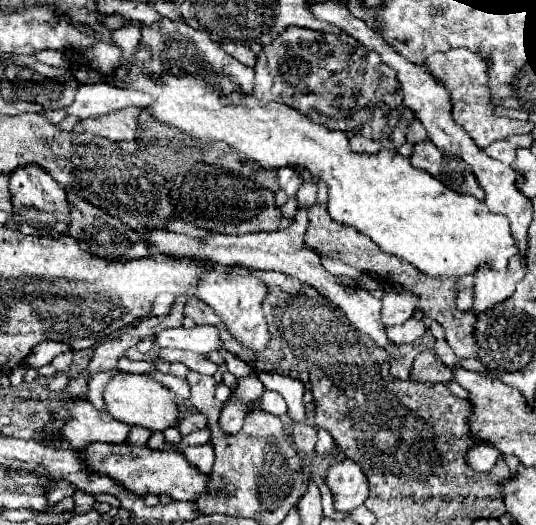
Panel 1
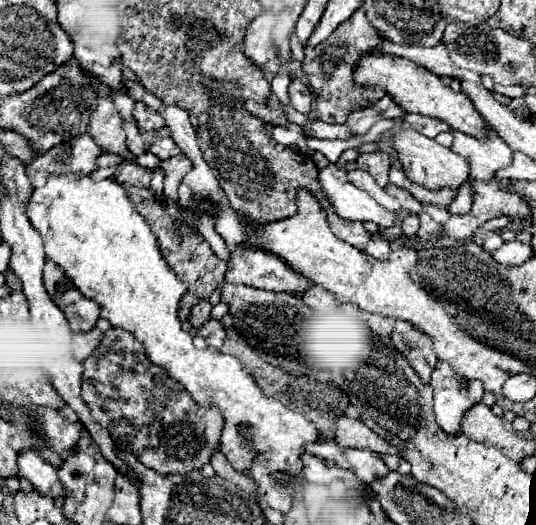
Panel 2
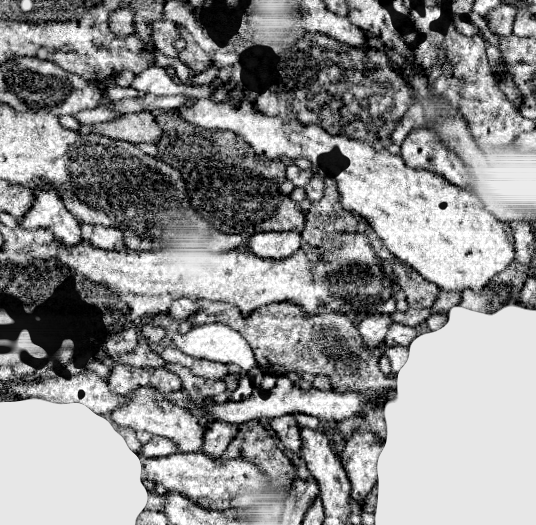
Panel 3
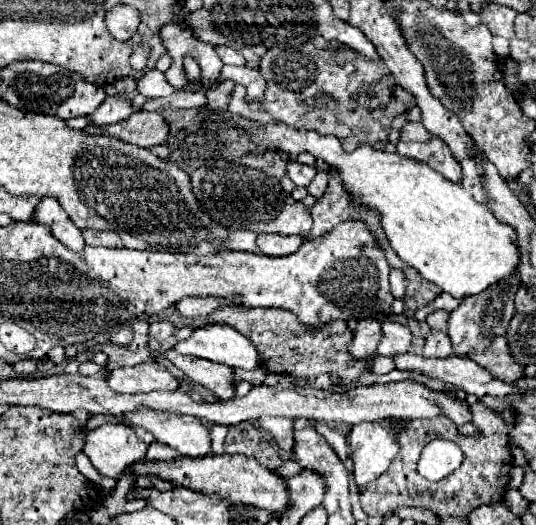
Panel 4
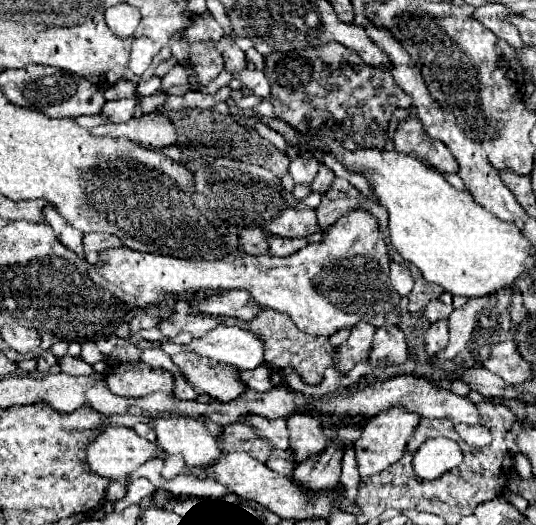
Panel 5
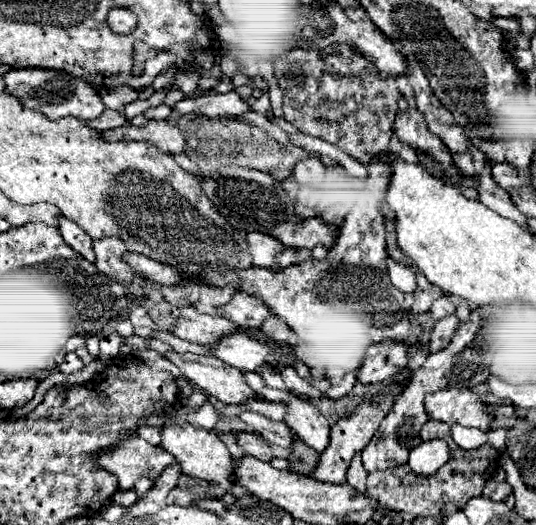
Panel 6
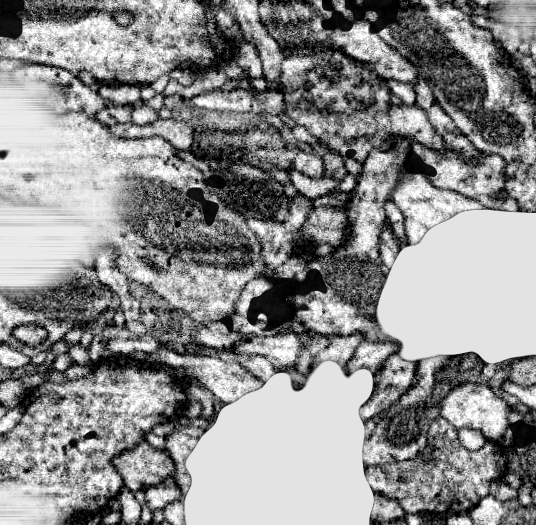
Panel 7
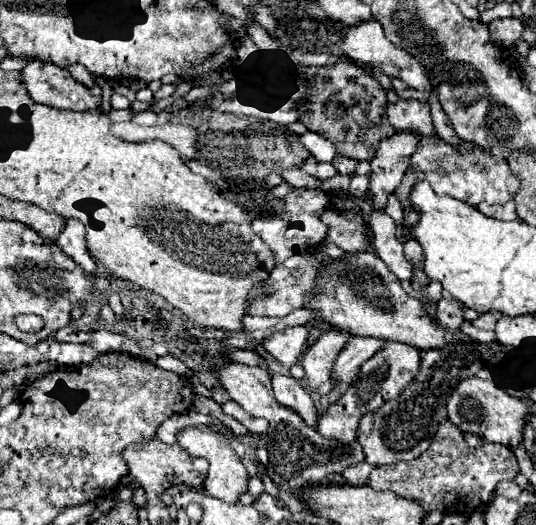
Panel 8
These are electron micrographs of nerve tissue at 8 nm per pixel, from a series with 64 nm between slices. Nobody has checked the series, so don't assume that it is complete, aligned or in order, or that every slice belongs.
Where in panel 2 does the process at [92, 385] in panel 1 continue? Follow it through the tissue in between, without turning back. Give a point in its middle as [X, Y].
[462, 203]

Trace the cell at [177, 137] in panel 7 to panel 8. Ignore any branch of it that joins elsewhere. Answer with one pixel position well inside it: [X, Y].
[183, 138]

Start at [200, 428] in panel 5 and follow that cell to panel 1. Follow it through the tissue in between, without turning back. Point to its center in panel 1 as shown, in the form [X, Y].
[136, 400]

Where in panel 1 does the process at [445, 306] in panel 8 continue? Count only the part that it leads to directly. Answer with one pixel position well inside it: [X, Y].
[426, 369]

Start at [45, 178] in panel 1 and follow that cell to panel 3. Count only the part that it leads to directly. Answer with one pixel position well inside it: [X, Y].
[48, 211]

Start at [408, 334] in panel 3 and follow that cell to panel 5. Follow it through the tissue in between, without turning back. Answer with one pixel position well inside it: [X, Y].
[390, 346]

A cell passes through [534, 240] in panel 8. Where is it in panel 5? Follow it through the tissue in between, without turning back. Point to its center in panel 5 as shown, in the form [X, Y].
[455, 244]

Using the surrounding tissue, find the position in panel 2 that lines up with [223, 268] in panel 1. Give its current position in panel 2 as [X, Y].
[314, 266]

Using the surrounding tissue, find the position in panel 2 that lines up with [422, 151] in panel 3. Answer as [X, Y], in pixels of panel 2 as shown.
[82, 315]

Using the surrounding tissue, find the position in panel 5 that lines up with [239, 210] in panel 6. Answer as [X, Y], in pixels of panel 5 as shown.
[238, 202]

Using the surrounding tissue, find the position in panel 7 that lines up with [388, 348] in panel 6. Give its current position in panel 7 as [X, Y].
[387, 342]

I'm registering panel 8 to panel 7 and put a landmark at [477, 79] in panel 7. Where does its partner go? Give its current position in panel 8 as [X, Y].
[475, 74]

